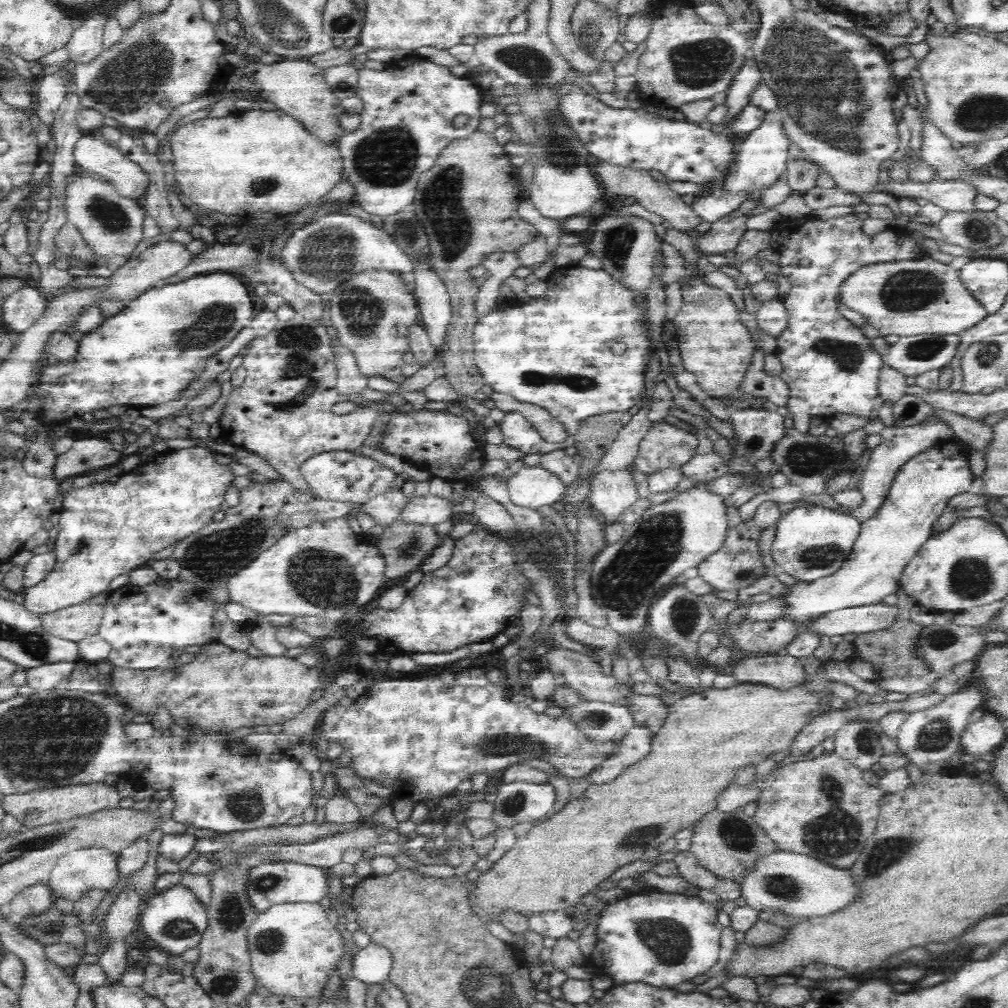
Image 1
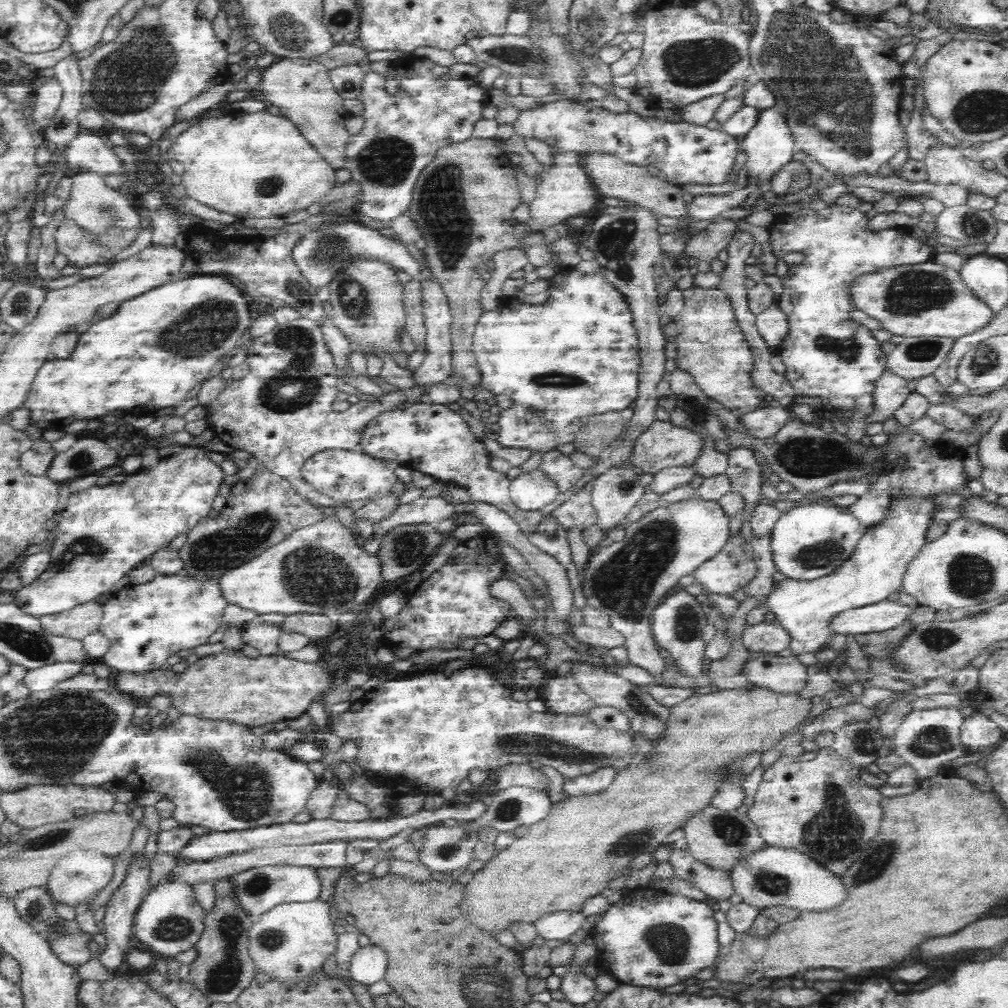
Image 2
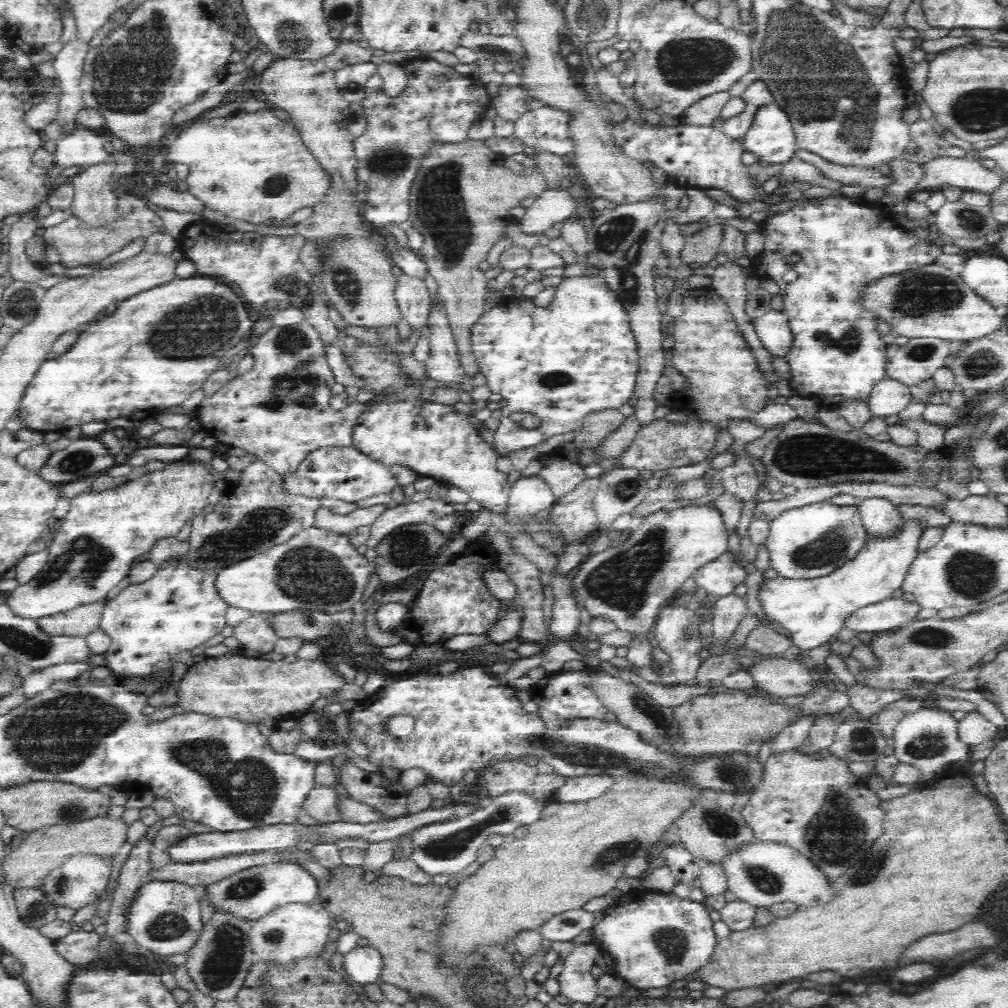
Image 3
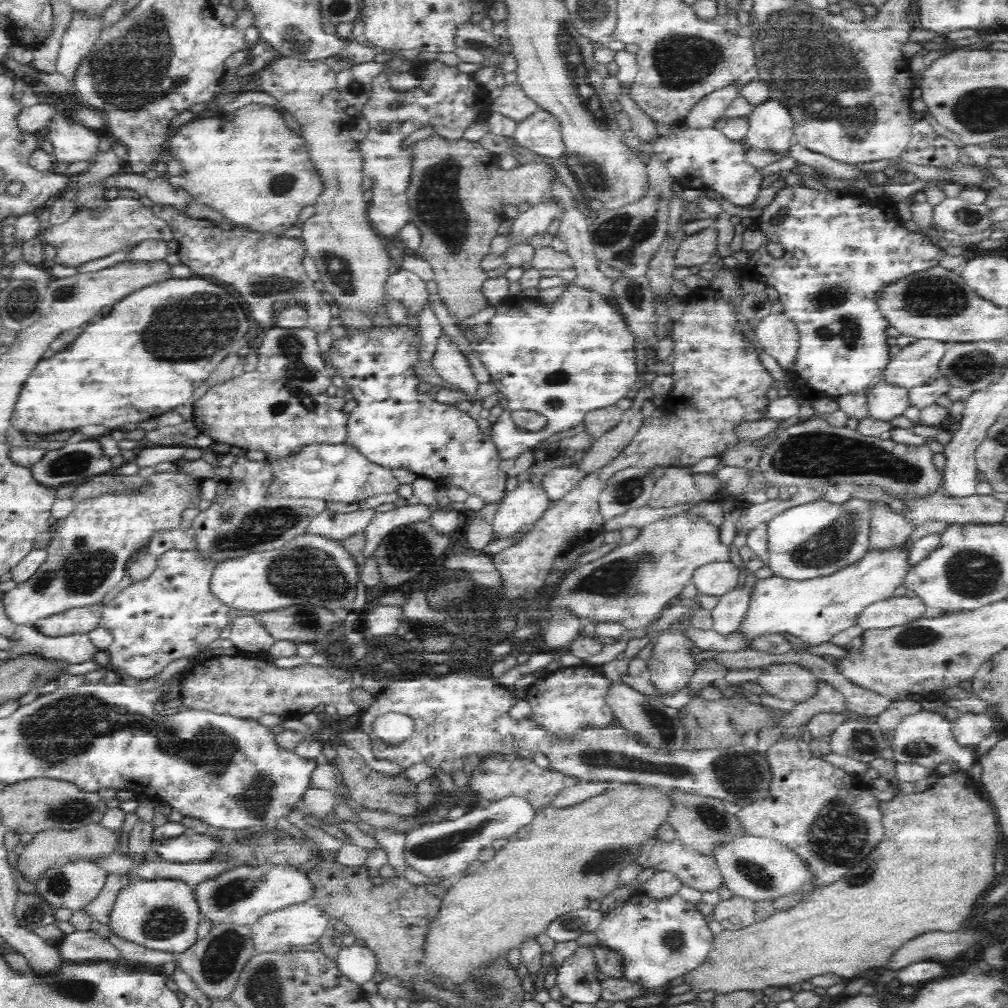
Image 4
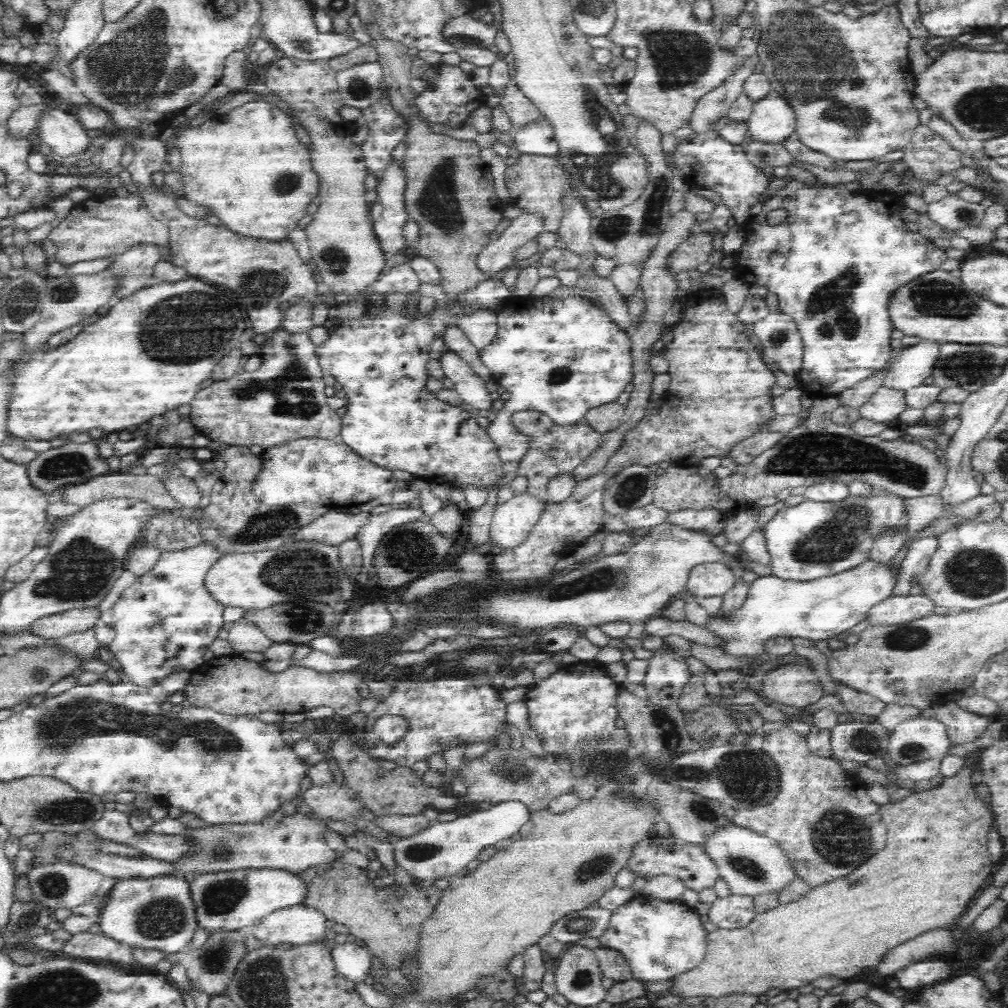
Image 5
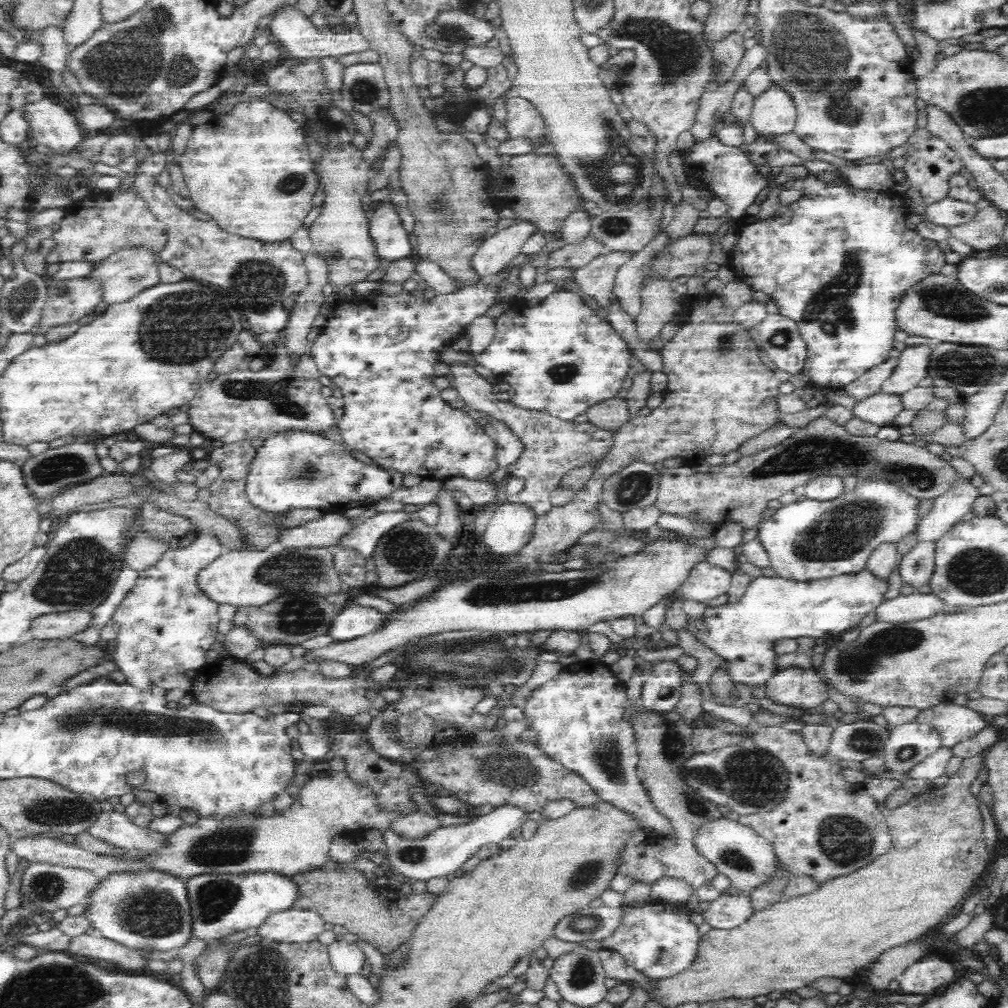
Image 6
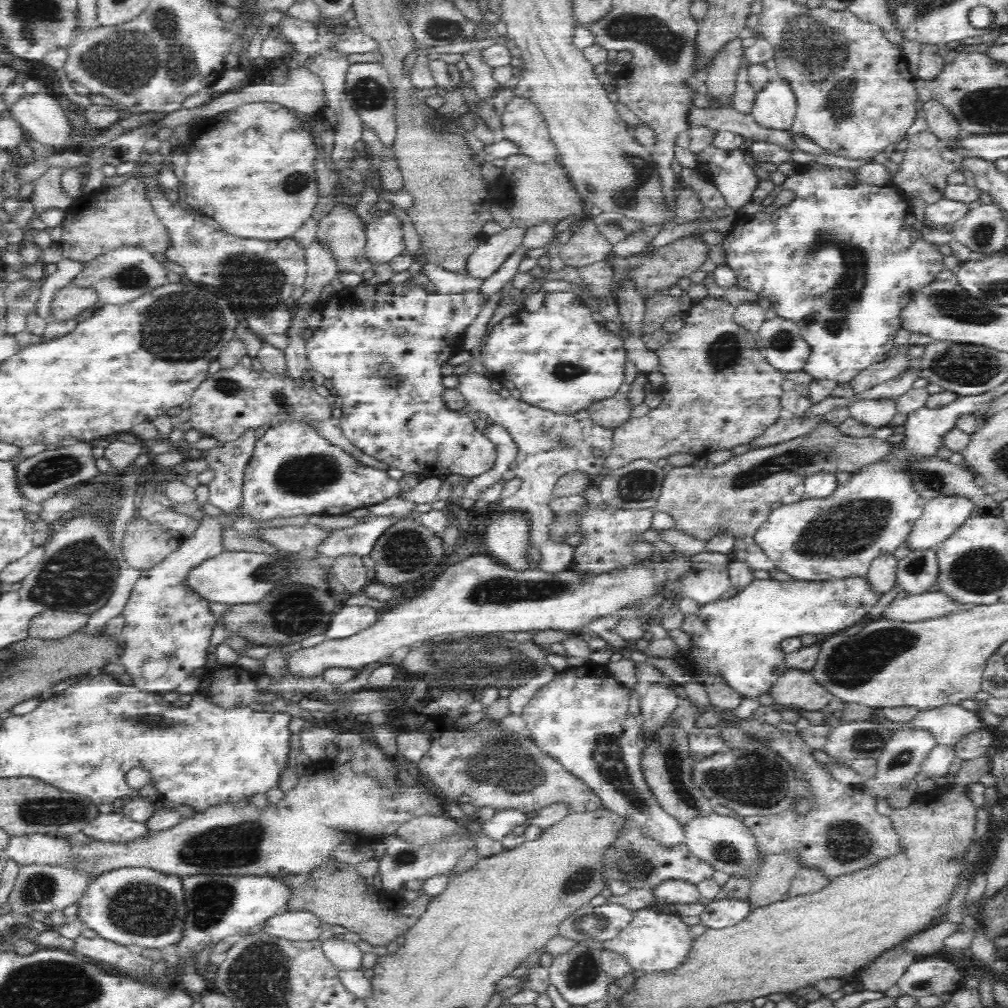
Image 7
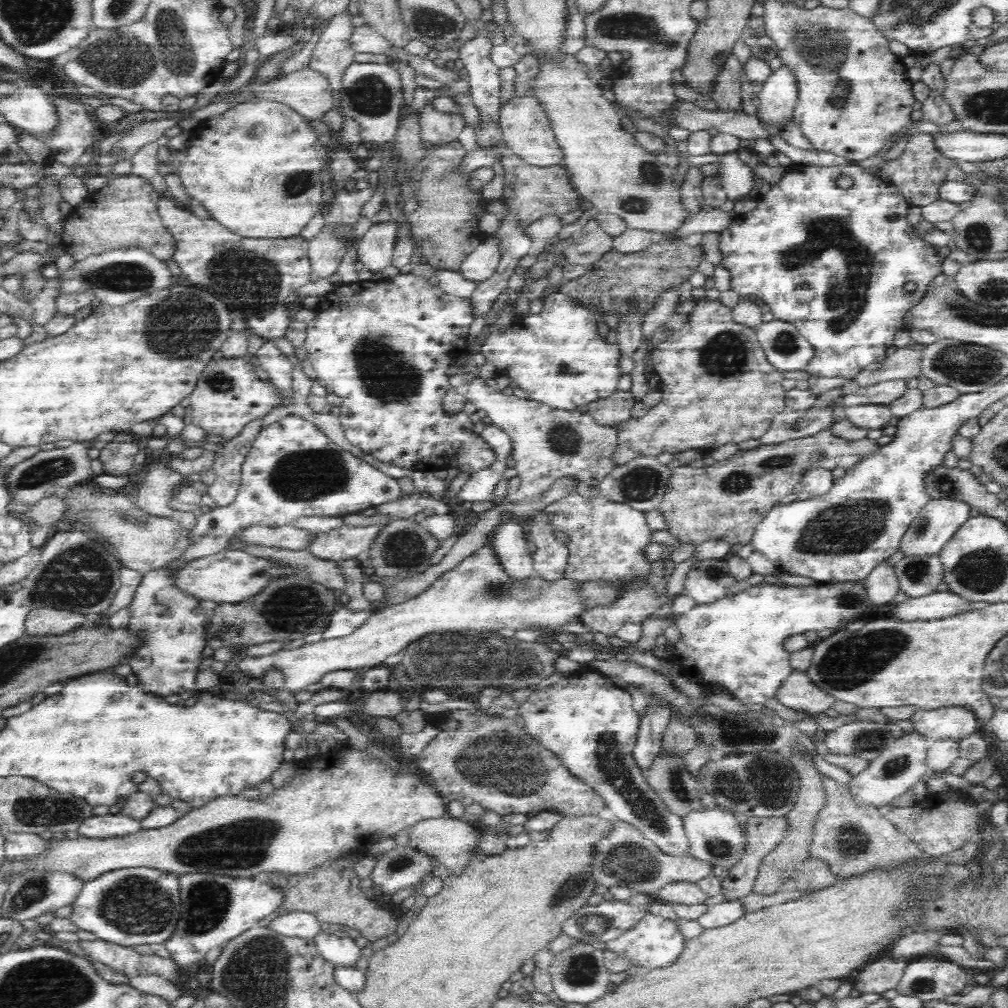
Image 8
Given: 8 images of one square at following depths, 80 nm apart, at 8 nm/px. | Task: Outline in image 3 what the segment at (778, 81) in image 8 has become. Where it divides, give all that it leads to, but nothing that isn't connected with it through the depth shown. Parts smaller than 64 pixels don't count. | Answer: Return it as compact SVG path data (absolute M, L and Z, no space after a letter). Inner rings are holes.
M774 101L758 107L752 127L742 138L742 146L760 157L760 167L786 164L796 150L792 122L786 111Z

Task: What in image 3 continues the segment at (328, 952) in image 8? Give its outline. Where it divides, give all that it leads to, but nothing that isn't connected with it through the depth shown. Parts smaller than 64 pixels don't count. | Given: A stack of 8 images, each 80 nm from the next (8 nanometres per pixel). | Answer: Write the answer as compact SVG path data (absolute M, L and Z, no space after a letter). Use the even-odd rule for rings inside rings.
M357 946L343 955L344 972L352 982L366 985L375 983L381 975L383 960L381 954L368 946Z

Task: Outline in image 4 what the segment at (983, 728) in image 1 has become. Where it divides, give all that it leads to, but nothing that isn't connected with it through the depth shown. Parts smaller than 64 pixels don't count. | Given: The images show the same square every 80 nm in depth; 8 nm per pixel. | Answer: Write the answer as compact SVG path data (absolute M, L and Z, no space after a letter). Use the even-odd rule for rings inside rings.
M960 713L950 723L954 740L960 746L976 747L994 729L996 722L984 714Z

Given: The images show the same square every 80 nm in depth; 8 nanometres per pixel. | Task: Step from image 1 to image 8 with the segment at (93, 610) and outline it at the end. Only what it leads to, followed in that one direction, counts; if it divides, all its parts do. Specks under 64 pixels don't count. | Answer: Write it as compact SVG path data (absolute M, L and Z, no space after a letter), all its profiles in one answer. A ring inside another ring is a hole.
M36 608L25 620L25 634L28 636L61 635L72 629L90 625L88 616L56 608Z

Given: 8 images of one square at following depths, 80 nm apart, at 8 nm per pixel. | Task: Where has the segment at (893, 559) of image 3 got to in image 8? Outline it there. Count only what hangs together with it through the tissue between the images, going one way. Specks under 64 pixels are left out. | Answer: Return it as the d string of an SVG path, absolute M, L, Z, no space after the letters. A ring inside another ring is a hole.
M860 581L798 587L762 582L713 604L696 605L680 615L674 622L679 639L672 643L669 658L680 666L681 676L690 676L707 691L719 688L744 706L766 704L793 671L788 667L788 652L784 648L787 637L823 629L842 630L849 622L858 620L860 614L868 612L872 610Z

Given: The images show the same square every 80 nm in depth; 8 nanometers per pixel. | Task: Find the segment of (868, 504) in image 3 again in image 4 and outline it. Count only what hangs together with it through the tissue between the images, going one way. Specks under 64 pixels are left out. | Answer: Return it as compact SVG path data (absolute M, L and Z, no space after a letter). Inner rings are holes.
M881 501L872 508L870 548L874 552L890 552L892 548L905 544L914 530L901 514L896 513Z

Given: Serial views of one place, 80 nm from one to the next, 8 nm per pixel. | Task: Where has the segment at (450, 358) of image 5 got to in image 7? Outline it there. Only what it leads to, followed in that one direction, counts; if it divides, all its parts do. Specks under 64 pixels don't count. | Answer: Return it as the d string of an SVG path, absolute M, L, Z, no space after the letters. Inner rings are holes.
M468 371L459 377L460 382L457 388L464 396L466 405L472 407L472 411L480 412L483 417L490 418L493 424L498 424L504 427L512 437L514 444L517 448L516 456L516 478L520 478L522 483L520 489L512 496L508 497L508 500L498 500L496 506L498 508L508 510L518 510L528 512L530 516L529 524L529 542L530 545L538 547L540 550L540 560L536 563L532 563L533 568L538 569L540 572L546 574L558 574L558 572L564 572L568 569L568 564L573 557L573 549L567 546L564 542L556 542L550 535L550 528L552 522L554 522L554 516L551 508L549 507L550 493L556 484L556 481L565 475L570 475L574 472L580 472L582 475L586 475L589 482L594 478L602 475L605 472L605 464L608 456L611 454L613 447L613 434L614 429L604 428L602 425L594 423L592 419L584 418L584 420L578 420L576 416L570 415L570 413L555 413L550 409L539 408L539 406L533 406L522 399L516 400L512 396L508 398L502 398L498 392L492 391L490 388L490 378Z

